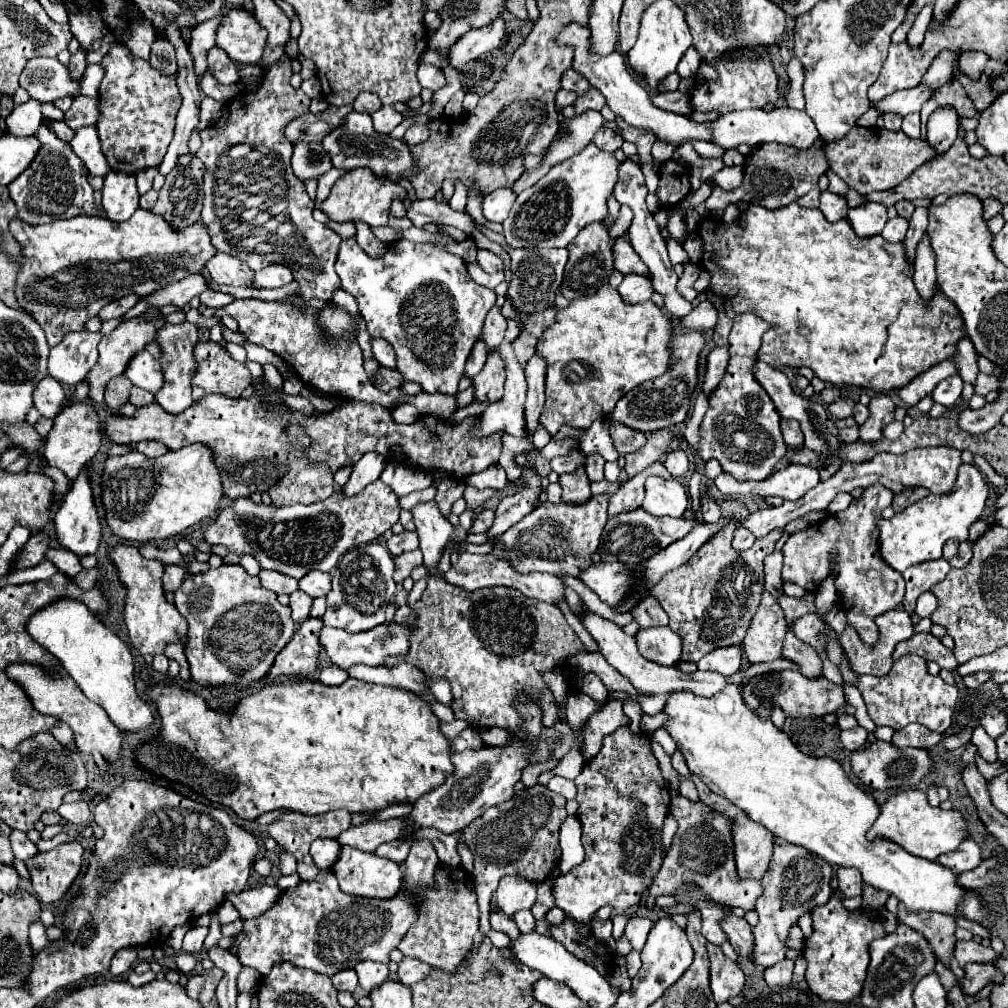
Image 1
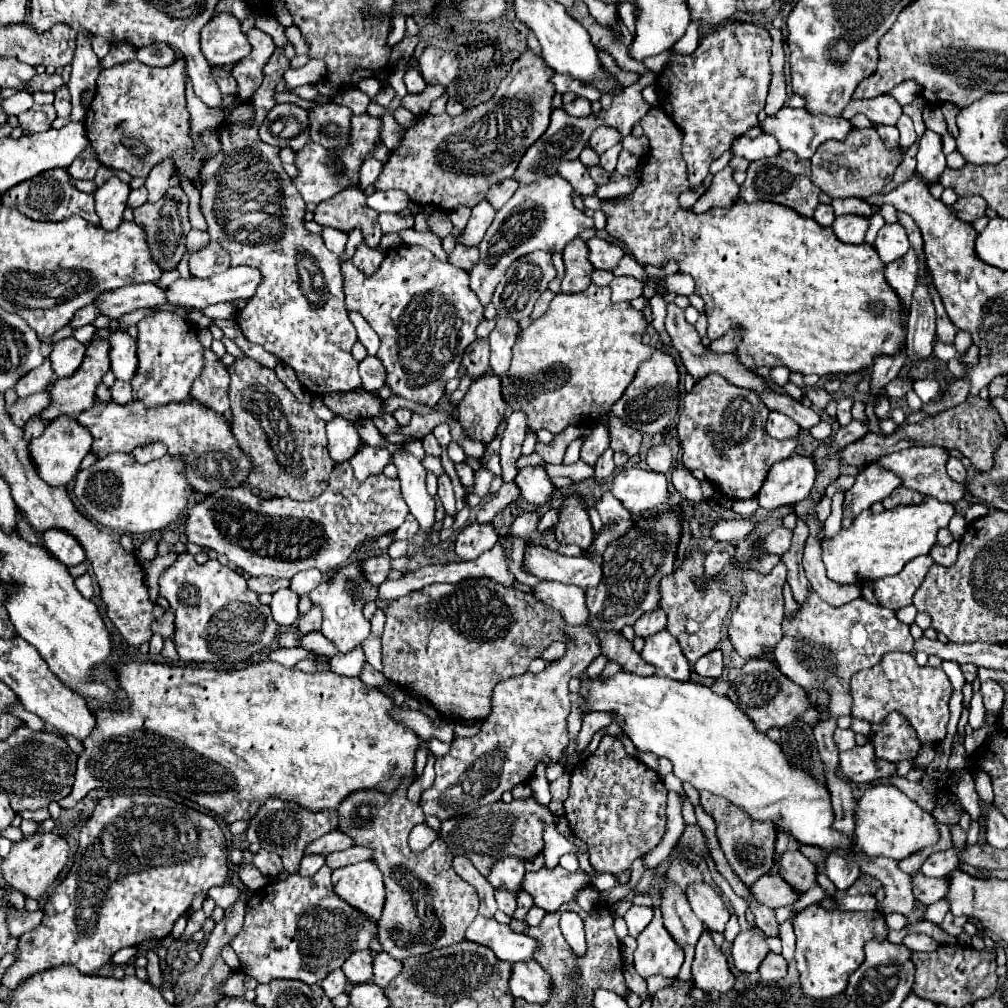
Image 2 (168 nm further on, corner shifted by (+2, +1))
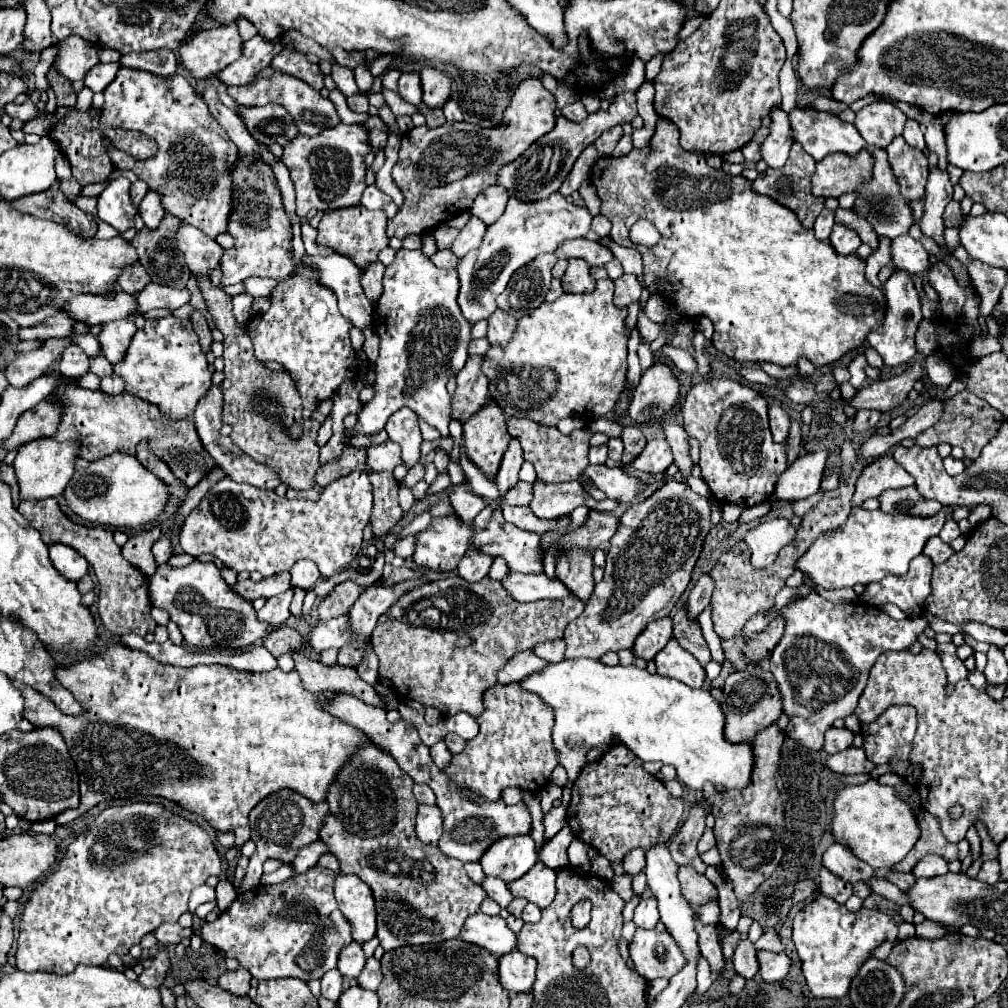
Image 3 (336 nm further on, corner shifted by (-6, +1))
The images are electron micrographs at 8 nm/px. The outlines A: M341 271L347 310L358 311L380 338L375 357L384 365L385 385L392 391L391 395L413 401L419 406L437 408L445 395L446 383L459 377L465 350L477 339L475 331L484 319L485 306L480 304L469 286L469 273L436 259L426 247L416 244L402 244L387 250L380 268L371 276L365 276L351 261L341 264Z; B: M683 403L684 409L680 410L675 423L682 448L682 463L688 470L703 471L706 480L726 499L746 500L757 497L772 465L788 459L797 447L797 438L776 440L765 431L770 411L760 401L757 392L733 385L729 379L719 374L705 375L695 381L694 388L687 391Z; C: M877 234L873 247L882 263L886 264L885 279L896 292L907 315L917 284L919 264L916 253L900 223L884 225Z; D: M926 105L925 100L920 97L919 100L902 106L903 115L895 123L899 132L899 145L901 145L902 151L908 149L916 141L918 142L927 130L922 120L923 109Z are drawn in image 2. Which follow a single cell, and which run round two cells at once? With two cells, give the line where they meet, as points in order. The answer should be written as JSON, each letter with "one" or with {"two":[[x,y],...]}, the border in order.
{"A":"one","B":"one","C":{"two":[[910,247],[900,258],[886,265]]},"D":{"two":[[903,114],[912,121],[915,133],[919,137]]}}

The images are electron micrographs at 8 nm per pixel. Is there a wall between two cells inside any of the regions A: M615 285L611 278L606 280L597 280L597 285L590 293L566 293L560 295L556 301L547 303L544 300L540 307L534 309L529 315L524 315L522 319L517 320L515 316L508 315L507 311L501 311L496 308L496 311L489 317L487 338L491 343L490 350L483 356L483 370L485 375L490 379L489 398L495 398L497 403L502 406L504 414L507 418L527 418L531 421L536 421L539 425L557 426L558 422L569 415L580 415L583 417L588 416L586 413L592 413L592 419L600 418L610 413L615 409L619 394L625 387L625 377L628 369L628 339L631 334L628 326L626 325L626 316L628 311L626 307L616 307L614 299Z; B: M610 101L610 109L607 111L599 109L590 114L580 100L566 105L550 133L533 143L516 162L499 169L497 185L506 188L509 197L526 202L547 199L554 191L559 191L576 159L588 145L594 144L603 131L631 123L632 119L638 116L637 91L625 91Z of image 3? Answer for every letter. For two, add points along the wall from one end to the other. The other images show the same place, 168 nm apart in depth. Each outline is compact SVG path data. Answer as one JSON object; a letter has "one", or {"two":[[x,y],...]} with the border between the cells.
{"A":{"two":[[518,320],[516,330],[506,345],[491,346]]},"B":{"two":[[588,113],[585,118],[579,121],[569,120],[562,116]]}}

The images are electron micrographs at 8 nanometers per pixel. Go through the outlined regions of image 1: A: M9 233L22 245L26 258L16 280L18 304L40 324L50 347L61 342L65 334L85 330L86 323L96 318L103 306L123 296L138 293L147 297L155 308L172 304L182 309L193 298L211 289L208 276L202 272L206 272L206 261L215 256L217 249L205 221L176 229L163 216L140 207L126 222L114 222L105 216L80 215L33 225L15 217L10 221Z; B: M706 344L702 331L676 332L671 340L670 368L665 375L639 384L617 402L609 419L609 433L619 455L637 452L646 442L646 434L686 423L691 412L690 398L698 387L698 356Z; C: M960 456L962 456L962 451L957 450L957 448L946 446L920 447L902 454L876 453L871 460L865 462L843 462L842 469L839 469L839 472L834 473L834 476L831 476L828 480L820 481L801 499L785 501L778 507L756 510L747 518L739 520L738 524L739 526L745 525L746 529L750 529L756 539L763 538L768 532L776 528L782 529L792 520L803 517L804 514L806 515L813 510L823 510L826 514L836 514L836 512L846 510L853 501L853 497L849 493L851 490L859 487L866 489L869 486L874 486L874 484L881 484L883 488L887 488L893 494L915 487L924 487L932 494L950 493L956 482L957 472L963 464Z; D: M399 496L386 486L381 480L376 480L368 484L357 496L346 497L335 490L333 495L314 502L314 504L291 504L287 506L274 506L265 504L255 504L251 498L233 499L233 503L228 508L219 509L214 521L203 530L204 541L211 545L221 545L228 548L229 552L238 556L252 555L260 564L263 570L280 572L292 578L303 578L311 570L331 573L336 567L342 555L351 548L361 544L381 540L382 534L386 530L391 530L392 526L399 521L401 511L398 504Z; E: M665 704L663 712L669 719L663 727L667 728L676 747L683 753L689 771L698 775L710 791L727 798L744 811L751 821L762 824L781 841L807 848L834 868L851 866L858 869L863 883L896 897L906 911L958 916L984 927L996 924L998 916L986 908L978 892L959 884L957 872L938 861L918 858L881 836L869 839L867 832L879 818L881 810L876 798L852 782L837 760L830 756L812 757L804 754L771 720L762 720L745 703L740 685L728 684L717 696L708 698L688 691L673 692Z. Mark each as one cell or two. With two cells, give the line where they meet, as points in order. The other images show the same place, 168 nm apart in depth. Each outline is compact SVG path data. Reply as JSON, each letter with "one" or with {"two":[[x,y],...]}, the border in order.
{"A":{"two":[[201,273],[186,275],[146,296]]},"B":{"two":[[611,421],[628,425],[645,434]]},"C":{"two":[[848,492],[840,491],[829,502],[826,511]]},"D":"one","E":"one"}

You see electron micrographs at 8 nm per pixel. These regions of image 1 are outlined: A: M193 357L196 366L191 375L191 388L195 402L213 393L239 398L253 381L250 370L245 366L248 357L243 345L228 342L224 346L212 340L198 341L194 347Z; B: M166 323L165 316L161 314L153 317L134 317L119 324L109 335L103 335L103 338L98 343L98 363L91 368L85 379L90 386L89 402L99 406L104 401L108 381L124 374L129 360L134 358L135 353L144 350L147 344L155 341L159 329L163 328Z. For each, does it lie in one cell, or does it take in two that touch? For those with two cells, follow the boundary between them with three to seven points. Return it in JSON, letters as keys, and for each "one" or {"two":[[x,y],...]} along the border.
{"A":{"two":[[225,346],[224,348],[244,365]]},"B":"one"}

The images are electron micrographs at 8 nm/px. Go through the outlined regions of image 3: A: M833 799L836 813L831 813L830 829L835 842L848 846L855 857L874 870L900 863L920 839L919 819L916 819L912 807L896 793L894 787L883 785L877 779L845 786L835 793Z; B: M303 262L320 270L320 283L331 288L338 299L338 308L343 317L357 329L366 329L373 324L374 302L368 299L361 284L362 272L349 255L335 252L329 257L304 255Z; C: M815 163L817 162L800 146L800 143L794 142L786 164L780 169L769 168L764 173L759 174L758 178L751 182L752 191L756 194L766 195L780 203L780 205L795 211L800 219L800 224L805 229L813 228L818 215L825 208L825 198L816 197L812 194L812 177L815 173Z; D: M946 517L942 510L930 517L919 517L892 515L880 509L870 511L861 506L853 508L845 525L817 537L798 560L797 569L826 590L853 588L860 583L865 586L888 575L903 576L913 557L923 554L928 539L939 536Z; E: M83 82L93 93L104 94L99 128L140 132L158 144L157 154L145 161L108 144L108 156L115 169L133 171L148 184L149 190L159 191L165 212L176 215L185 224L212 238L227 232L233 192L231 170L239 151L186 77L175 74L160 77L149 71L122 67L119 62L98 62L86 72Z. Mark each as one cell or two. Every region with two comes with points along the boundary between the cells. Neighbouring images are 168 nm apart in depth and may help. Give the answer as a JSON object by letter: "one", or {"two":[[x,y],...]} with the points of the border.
{"A":"one","B":"one","C":"one","D":"one","E":{"two":[[121,66],[114,78],[103,91]]}}

